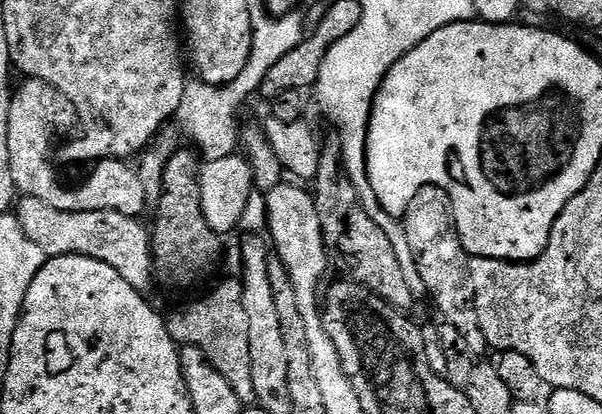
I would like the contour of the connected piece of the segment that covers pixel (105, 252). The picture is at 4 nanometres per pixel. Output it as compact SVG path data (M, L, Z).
M22 196L17 203L17 214L25 237L38 245L48 257L57 255L80 255L105 261L113 265L133 289L150 292L153 284L153 260L151 258L151 237L146 226L139 224L134 215L122 215L116 211L75 212L55 207L54 202L37 201L37 197Z

